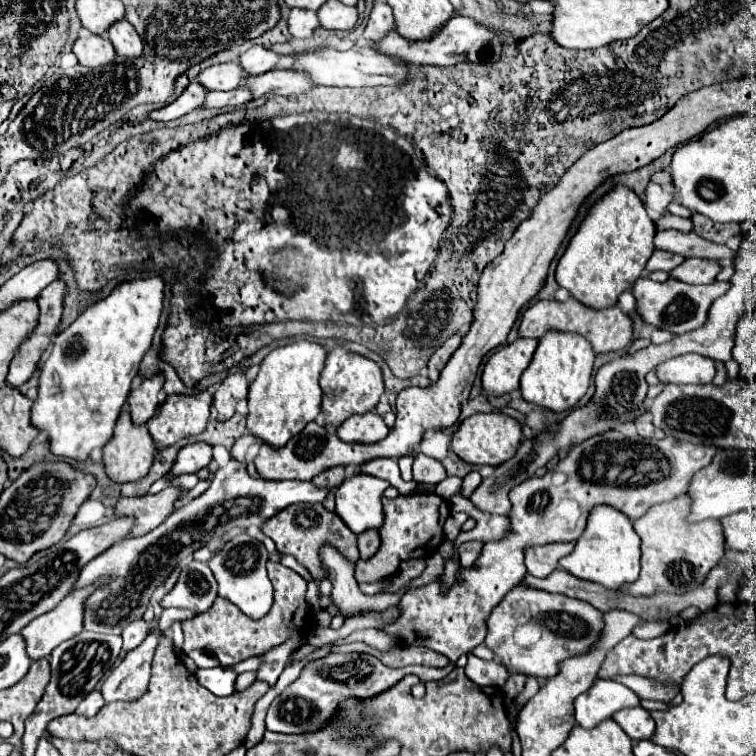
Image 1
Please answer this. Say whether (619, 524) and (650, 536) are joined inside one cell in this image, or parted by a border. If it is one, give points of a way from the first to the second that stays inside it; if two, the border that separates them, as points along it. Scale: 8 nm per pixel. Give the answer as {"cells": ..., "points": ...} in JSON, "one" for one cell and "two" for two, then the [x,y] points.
{"cells":"two","points":[[610,589],[619,589],[622,588],[625,584],[636,582],[637,578],[640,576],[642,542],[641,537],[633,528],[633,521]]}

